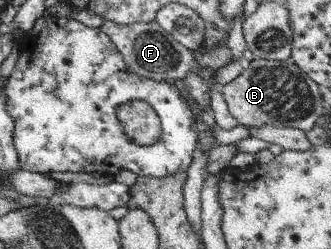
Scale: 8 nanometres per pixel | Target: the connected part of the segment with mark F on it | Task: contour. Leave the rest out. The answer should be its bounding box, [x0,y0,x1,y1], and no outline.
[99,20,194,81]

